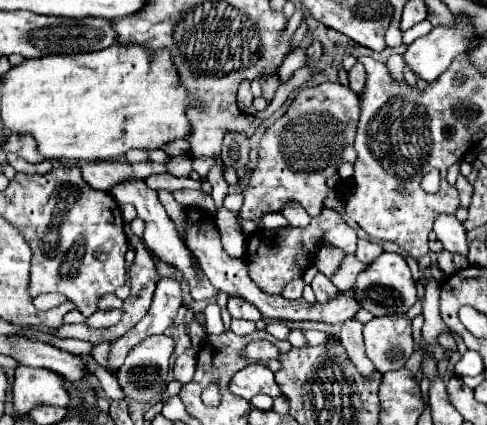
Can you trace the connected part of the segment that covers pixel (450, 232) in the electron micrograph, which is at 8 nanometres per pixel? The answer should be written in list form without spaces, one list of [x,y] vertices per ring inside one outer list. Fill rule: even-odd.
[[[448,214],[436,216],[436,220],[434,220],[434,232],[436,232],[438,240],[444,244],[444,248],[448,252],[452,252],[452,254],[458,252],[458,254],[466,256],[466,252],[468,252],[466,230],[456,220],[456,216],[448,216]]]

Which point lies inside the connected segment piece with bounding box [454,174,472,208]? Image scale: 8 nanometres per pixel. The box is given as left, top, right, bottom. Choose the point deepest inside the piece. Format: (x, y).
(462, 185)

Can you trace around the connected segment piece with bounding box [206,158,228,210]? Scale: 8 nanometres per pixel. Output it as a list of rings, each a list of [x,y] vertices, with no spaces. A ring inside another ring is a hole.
[[[216,158],[216,166],[208,172],[206,178],[212,184],[212,198],[216,202],[216,210],[220,210],[224,206],[224,198],[228,194],[228,184],[226,184],[226,180],[222,176],[222,160],[220,158]]]

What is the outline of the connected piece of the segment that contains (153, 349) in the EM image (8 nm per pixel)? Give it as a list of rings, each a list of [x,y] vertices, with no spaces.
[[[156,334],[146,338],[142,344],[138,344],[134,350],[130,350],[130,354],[126,356],[126,362],[120,368],[120,376],[118,376],[118,384],[124,390],[126,396],[140,400],[140,402],[152,402],[158,400],[160,396],[160,388],[166,382],[166,376],[169,371],[170,354],[174,352],[174,338],[166,336],[166,334]]]

